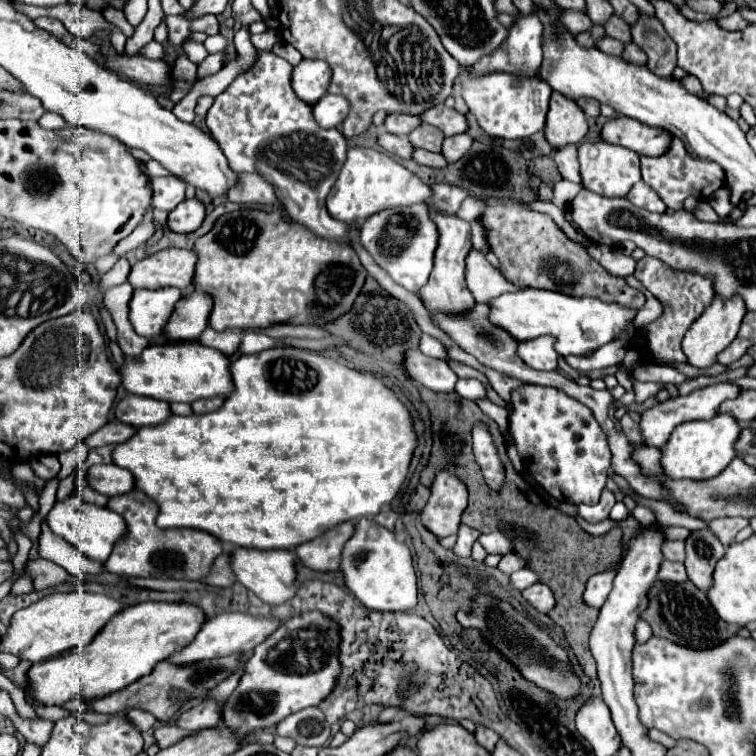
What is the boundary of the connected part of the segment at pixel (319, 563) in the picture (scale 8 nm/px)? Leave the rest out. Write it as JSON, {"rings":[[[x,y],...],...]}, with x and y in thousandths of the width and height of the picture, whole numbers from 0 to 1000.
{"rings":[[[455,689],[431,702],[429,708],[405,716],[392,724],[392,734],[397,742],[413,755],[444,755],[450,753],[452,726],[458,716],[468,708],[471,689]]]}

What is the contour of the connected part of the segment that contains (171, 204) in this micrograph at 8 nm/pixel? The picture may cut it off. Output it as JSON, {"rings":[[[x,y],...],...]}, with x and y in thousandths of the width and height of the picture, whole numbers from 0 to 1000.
{"rings":[[[204,234],[201,253],[201,271],[214,279],[228,279],[235,269],[241,269],[246,242],[235,234]]]}

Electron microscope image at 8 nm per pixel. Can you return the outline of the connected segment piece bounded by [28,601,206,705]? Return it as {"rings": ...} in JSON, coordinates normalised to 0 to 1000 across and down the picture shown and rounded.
{"rings":[[[190,795],[172,800],[151,813],[151,819],[146,819],[146,824],[124,843],[119,853],[101,856],[63,874],[45,877],[37,888],[37,917],[50,930],[82,933],[98,922],[127,925],[156,914],[196,893],[214,872],[222,872],[233,861],[251,853],[270,821],[270,808],[246,795]]]}

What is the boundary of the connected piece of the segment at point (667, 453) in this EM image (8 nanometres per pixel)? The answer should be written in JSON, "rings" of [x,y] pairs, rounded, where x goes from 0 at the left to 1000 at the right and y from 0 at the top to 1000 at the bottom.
{"rings":[[[947,549],[937,557],[913,557],[897,562],[884,586],[876,591],[876,626],[884,634],[915,634],[931,636],[955,626],[971,607],[971,581],[976,581],[979,562],[966,549]]]}

